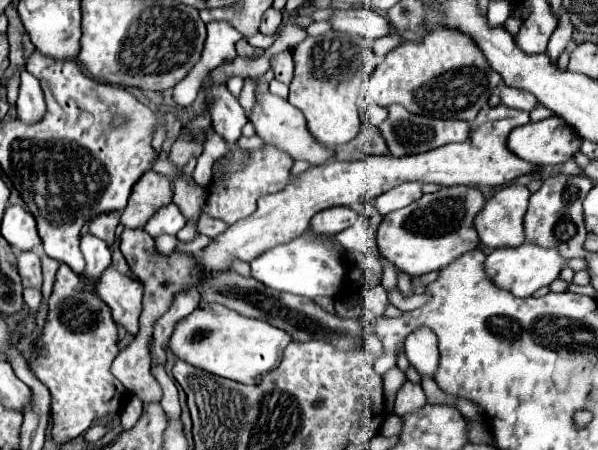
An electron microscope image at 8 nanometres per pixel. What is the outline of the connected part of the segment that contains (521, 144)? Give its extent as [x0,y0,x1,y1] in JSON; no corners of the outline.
[508,115,580,167]

